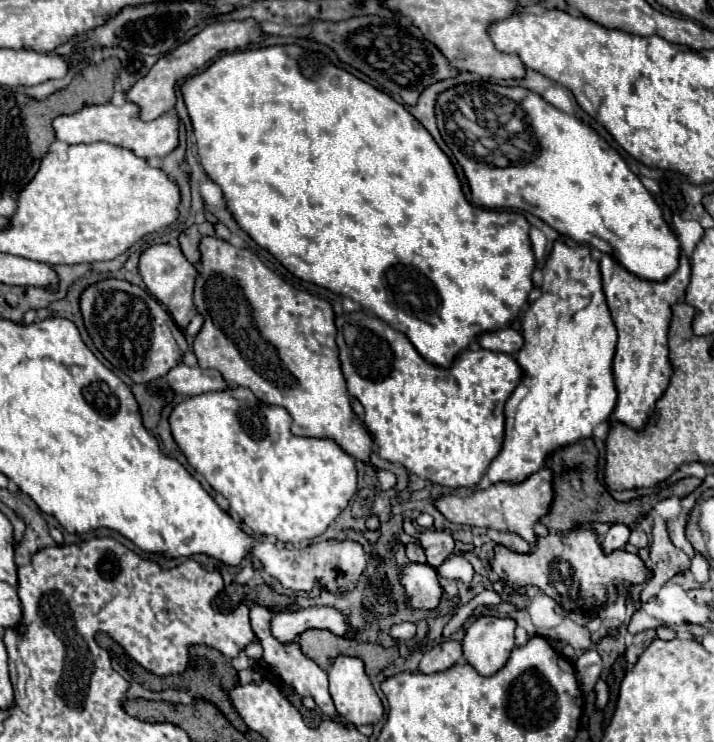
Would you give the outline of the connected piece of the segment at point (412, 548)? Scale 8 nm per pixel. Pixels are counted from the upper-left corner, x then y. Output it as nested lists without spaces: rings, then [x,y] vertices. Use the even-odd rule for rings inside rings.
[[[416,542],[406,546],[406,556],[408,556],[408,560],[412,560],[412,562],[420,562],[420,564],[424,564],[424,562],[426,562],[424,550],[422,550],[422,548],[420,548]]]

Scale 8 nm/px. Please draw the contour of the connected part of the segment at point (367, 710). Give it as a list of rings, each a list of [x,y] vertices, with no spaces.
[[[338,656],[334,660],[334,664],[328,670],[328,682],[330,682],[330,694],[336,706],[336,712],[346,718],[350,724],[360,726],[360,724],[374,724],[384,716],[384,708],[382,702],[378,698],[378,694],[374,692],[370,678],[364,672],[364,662],[360,658],[354,656]]]

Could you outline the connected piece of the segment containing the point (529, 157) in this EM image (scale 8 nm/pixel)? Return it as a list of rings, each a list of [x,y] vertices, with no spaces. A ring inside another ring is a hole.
[[[490,82],[458,84],[438,94],[436,106],[438,130],[452,150],[456,162],[468,180],[472,200],[484,208],[518,208],[530,212],[552,226],[562,236],[598,248],[614,256],[632,274],[660,282],[678,266],[680,242],[672,226],[664,218],[662,206],[642,186],[638,176],[628,168],[622,156],[608,146],[604,138],[582,120],[548,104],[540,94],[524,86],[500,86]],[[460,120],[470,120],[490,130],[490,136],[480,136],[472,126],[462,128]]]

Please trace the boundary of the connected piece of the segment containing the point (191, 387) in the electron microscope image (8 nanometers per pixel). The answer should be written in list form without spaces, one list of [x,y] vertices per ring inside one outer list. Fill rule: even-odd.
[[[178,364],[164,378],[174,392],[184,394],[184,396],[194,396],[194,394],[204,394],[204,392],[226,388],[226,382],[216,370],[204,370],[200,366],[190,368],[186,364]]]

